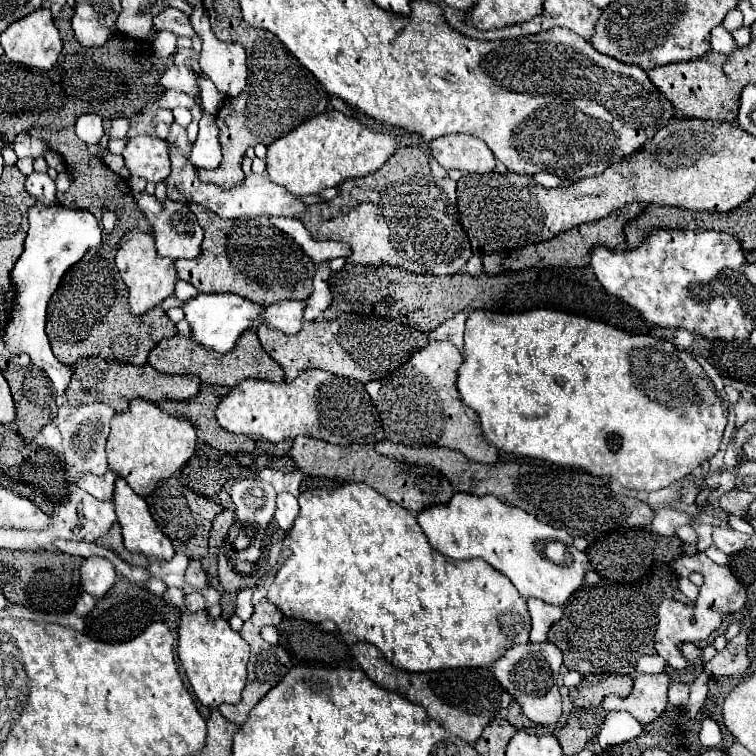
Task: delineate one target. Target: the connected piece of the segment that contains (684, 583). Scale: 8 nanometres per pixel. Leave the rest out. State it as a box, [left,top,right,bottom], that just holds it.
[680,578,698,602]

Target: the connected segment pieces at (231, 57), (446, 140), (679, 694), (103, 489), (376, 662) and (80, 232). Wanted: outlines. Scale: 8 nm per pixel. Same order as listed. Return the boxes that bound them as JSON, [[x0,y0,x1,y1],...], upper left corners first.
[[192,4,248,96],[430,134,496,174],[668,682,688,708],[78,470,116,500],[352,642,512,744],[4,202,102,398]]

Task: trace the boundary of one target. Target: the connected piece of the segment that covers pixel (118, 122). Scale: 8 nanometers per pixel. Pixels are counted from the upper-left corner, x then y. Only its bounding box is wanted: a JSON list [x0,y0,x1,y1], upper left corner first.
[108,118,130,140]

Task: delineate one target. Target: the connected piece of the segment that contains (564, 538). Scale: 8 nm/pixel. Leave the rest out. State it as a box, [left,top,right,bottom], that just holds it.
[418,492,588,606]

